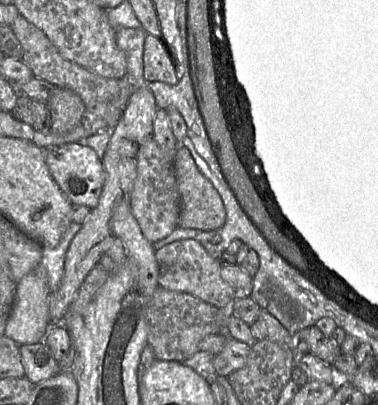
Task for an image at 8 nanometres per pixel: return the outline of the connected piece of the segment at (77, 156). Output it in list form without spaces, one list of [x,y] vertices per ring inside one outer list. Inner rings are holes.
[[[72,142],[45,150],[45,159],[55,182],[72,204],[93,209],[97,206],[105,183],[102,159],[83,142]]]

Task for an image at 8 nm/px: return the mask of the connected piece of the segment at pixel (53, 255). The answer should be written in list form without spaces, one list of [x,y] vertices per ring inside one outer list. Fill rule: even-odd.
[[[72,222],[57,246],[43,248],[41,264],[47,272],[48,285],[51,292],[55,291],[61,283],[66,253],[70,243],[81,228],[82,224]]]

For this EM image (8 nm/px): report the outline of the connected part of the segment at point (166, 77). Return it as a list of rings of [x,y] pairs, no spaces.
[[[147,34],[144,41],[143,76],[146,83],[158,81],[175,85],[179,81],[162,41],[151,34]]]

